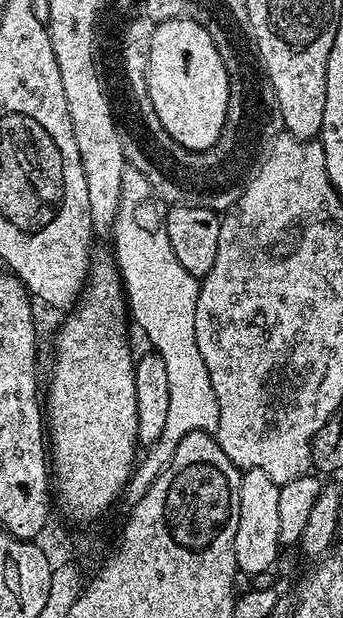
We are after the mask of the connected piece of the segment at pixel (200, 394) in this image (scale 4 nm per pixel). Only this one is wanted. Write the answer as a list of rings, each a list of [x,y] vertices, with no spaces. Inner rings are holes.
[[[128,167],[121,174],[121,202],[117,210],[117,218],[113,229],[115,236],[115,252],[113,259],[119,266],[119,275],[123,278],[123,291],[129,305],[129,316],[135,324],[151,339],[150,347],[161,354],[165,361],[165,370],[169,374],[169,418],[165,422],[163,439],[146,449],[147,461],[137,468],[140,489],[148,488],[155,480],[155,475],[173,458],[173,450],[190,432],[214,433],[219,427],[219,407],[217,394],[213,394],[213,382],[209,382],[209,370],[205,370],[205,358],[201,358],[201,350],[197,350],[197,334],[195,333],[195,315],[197,314],[197,294],[200,281],[181,262],[177,262],[177,254],[173,254],[173,246],[169,246],[169,230],[167,229],[168,205],[159,200],[154,193],[149,179],[140,170]]]

